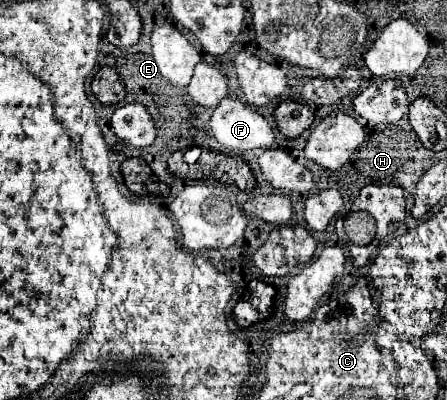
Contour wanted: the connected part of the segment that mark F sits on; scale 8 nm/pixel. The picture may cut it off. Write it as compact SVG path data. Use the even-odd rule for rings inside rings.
M222 103L210 119L216 141L232 153L272 147L276 135L270 121L246 103Z

